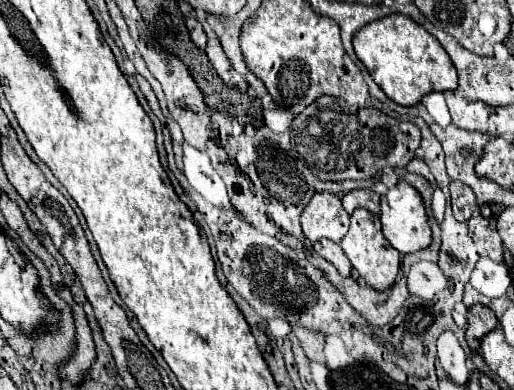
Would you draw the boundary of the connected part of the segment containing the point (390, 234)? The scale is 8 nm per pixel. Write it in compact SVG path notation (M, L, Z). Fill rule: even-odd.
M400 180L394 188L390 188L384 196L382 196L382 232L384 238L402 254L408 252L418 252L422 248L426 248L430 244L430 226L428 226L428 216L426 210L422 206L422 198L420 194L404 180Z

